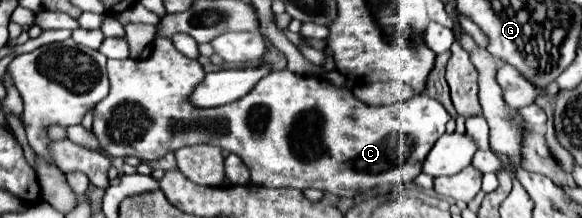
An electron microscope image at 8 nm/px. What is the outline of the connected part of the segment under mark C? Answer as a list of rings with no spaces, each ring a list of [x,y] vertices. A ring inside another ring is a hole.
[[[156,38],[152,54],[146,60],[108,60],[110,94],[92,110],[94,136],[98,142],[122,142],[122,158],[130,156],[130,150],[154,150],[154,160],[160,160],[168,152],[176,152],[184,146],[210,144],[240,156],[248,166],[250,180],[255,185],[270,188],[286,186],[298,190],[316,188],[336,196],[354,198],[370,188],[412,182],[420,174],[422,158],[426,158],[434,142],[444,134],[444,126],[450,120],[444,106],[426,94],[392,106],[366,106],[356,100],[350,90],[334,88],[318,76],[298,76],[288,70],[270,72],[246,96],[226,106],[190,106],[190,90],[194,90],[205,75],[200,62],[180,54],[168,38]],[[294,132],[304,134],[302,140],[294,142]]]

